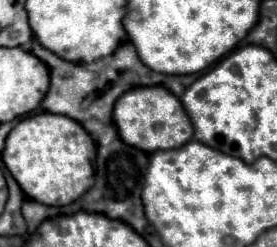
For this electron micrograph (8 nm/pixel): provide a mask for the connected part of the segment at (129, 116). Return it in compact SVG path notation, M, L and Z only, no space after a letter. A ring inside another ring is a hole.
M139 86L125 92L115 104L113 122L123 142L145 152L179 148L185 142L193 140L193 124L181 100L175 94L171 94L165 86Z

